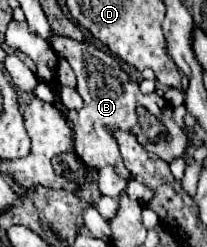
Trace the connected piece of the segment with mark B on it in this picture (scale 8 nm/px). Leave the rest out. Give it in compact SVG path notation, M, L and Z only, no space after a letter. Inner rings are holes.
M52 36L50 44L52 44L52 48L58 56L68 60L68 64L72 66L72 70L78 78L76 90L82 96L84 106L82 106L82 110L68 114L68 122L72 124L72 130L74 130L74 152L78 154L78 158L84 164L88 164L92 168L104 168L104 166L112 164L112 168L116 168L116 172L120 172L120 176L126 178L128 172L126 172L126 166L120 158L118 142L112 136L112 130L124 130L124 132L134 134L144 150L156 154L166 164L170 164L176 158L182 158L182 154L186 150L186 144L188 144L188 138L186 138L186 132L174 122L172 106L162 96L158 96L156 92L142 94L138 90L138 84L134 84L128 78L128 74L120 68L116 58L110 56L108 52L104 52L102 48L94 46L94 44L76 42L76 40L70 40L70 38L60 38L60 36ZM138 106L144 106L150 114L154 114L166 126L166 130L170 134L170 142L160 140L156 144L150 144L144 138L142 128L138 124L138 116L136 116Z

